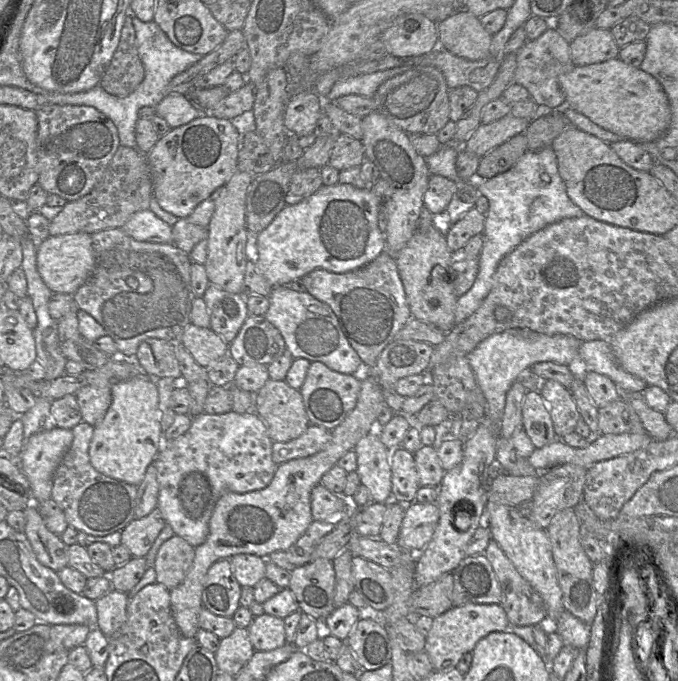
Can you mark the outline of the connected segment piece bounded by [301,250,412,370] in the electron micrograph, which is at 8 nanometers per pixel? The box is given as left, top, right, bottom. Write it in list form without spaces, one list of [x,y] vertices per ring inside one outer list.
[[[388,250],[363,267],[346,273],[316,269],[303,278],[306,291],[330,306],[341,330],[365,369],[373,369],[383,349],[412,318],[395,255]]]

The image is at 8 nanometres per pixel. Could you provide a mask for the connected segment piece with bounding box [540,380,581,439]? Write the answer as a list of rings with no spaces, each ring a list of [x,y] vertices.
[[[546,380],[540,394],[549,407],[557,438],[574,432],[581,414],[570,390],[557,381]]]

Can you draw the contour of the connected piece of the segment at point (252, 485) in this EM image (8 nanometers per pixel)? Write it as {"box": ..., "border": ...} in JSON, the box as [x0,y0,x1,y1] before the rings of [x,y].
{"box":[154,412,278,547],"border":[[[256,412],[202,413],[192,417],[190,428],[174,440],[163,441],[163,446],[154,459],[159,485],[156,508],[160,510],[166,525],[170,525],[175,535],[193,547],[201,545],[208,536],[211,515],[222,495],[228,492],[247,493],[270,484],[278,466],[272,458],[272,445],[268,428]]]}

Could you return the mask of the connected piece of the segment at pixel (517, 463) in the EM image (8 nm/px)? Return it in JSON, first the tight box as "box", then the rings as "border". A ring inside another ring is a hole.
{"box":[496,427,540,476],"border":[[[523,427],[517,429],[511,437],[498,437],[496,469],[513,476],[540,475],[528,461],[536,449]]]}

